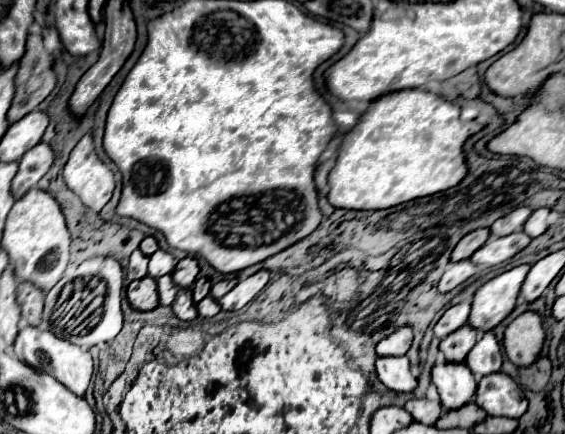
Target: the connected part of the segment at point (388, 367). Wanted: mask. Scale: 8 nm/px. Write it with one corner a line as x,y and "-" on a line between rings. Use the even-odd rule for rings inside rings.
377,357
375,361
377,377
383,385
393,391
413,391
417,387
417,379
409,371
409,359
403,357

